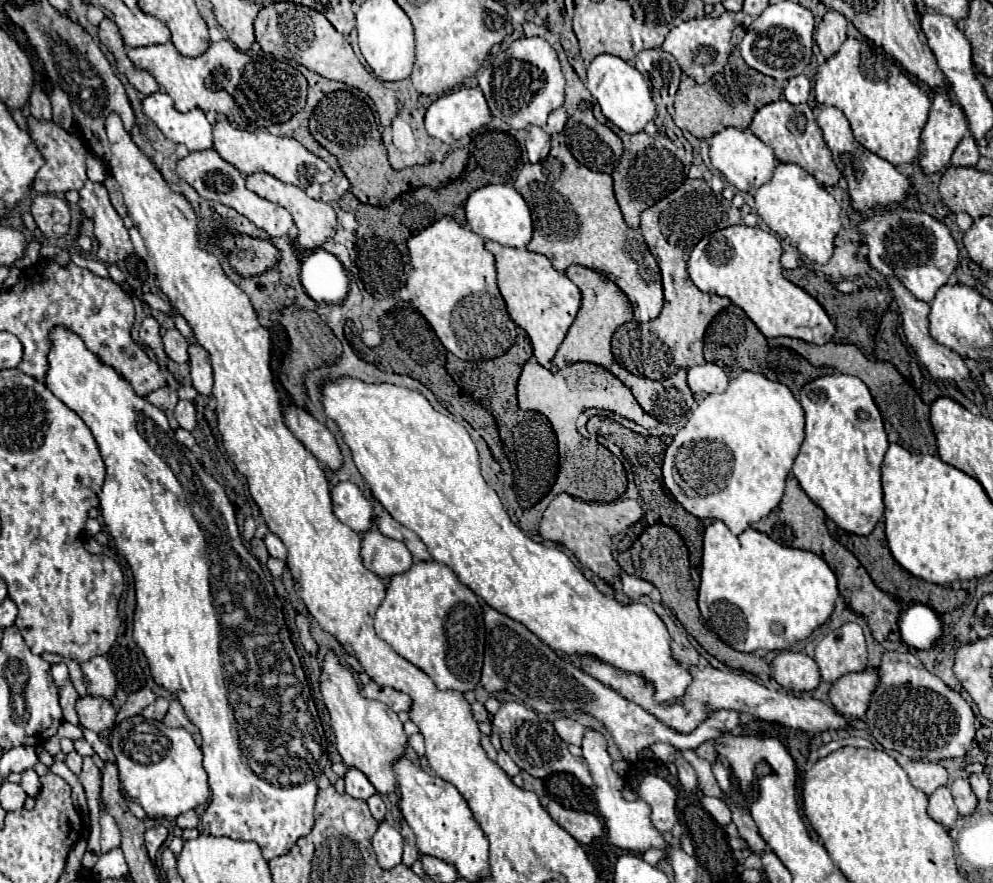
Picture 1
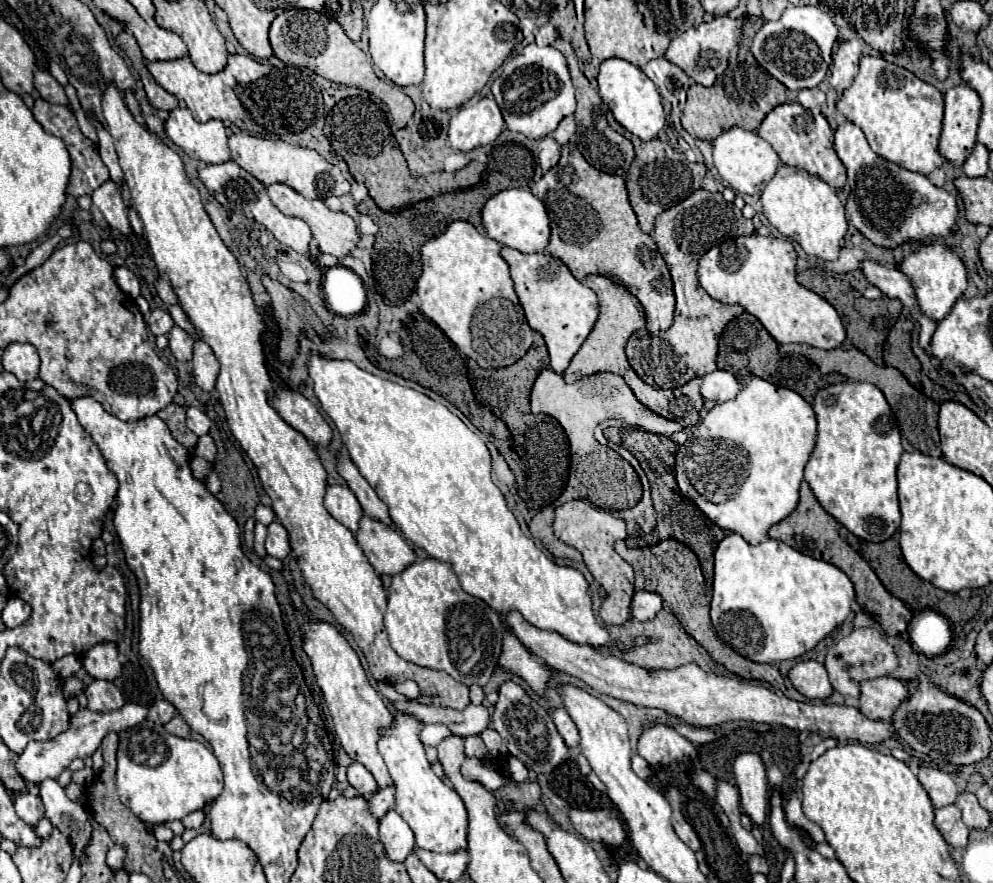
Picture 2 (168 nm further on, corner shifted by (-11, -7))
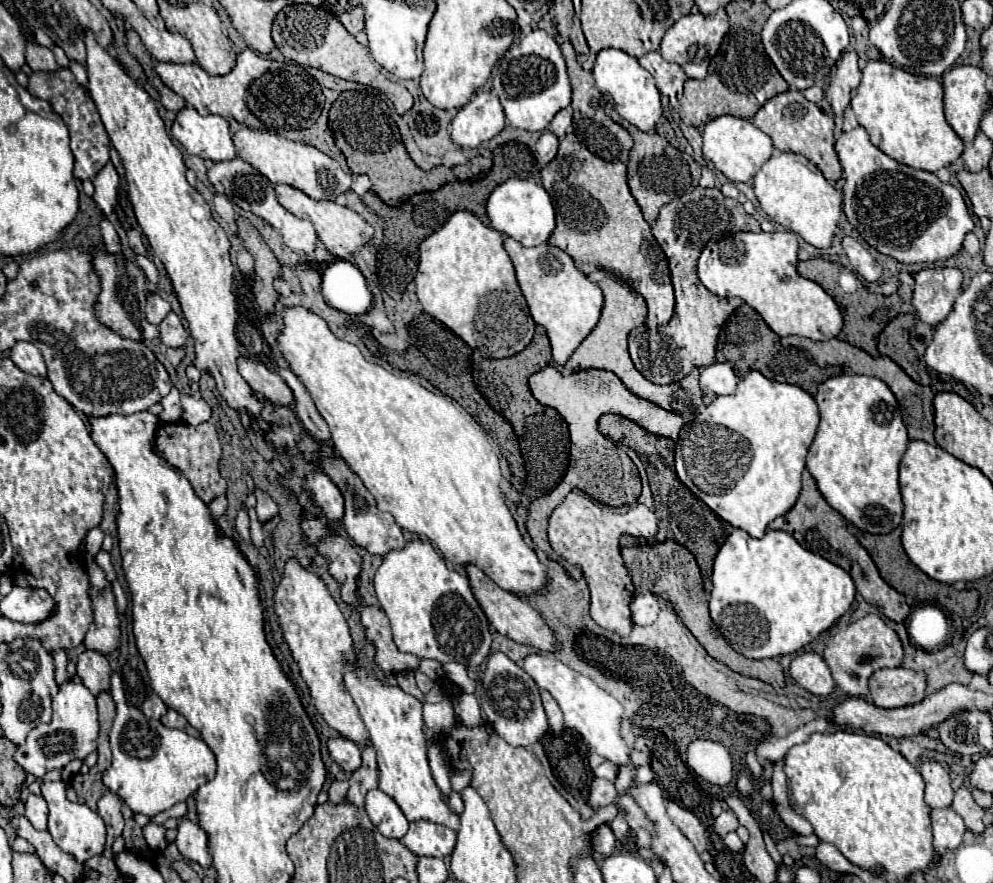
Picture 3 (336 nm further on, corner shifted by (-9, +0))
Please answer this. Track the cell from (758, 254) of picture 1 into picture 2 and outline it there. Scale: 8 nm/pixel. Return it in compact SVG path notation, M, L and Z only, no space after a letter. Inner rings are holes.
M750 235L724 241L700 259L698 279L712 299L730 305L738 303L752 313L778 344L806 343L820 349L836 349L846 337L836 309L796 281L796 251L788 239Z

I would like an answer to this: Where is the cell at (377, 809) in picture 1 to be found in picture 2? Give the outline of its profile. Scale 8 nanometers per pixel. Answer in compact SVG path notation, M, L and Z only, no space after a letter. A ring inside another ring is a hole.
M378 787L378 791L372 793L368 799L368 807L370 807L370 813L376 819L380 819L384 811L394 807L394 787Z

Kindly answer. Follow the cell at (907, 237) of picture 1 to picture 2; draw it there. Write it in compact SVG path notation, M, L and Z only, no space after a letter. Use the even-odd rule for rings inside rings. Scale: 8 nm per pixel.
M920 245L910 257L906 257L898 269L908 275L908 279L914 283L916 299L924 315L928 315L934 321L942 321L954 307L954 303L962 297L966 289L966 267L960 261L956 253L946 249L944 245Z

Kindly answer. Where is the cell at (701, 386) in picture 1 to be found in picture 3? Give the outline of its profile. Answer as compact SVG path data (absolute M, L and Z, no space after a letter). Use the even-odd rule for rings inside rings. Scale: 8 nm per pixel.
M728 362L710 364L700 370L700 388L704 394L720 396L720 394L732 394L736 390L738 376L734 374L732 366Z

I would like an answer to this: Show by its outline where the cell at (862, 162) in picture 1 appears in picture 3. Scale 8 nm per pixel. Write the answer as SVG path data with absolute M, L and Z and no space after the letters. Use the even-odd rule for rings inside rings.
M862 126L840 134L836 140L836 154L844 170L844 214L860 236L878 252L892 256L898 262L936 262L954 256L962 248L964 234L974 228L974 222L958 188L940 182L932 172L916 170L892 160L870 142Z

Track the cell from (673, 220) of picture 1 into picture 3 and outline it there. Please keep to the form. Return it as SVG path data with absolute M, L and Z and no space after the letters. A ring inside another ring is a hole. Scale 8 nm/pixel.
M698 186L690 194L660 208L660 216L652 226L652 234L664 248L664 254L670 262L676 308L670 322L666 326L660 326L656 332L646 326L638 326L628 336L630 358L646 380L654 384L670 384L682 380L692 368L702 368L716 362L716 342L720 328L726 318L742 305L742 300L738 297L720 298L706 290L706 286L696 276L696 258L713 234L734 234L744 230L760 232L760 224L754 216L744 212L738 200L726 198L718 188Z

